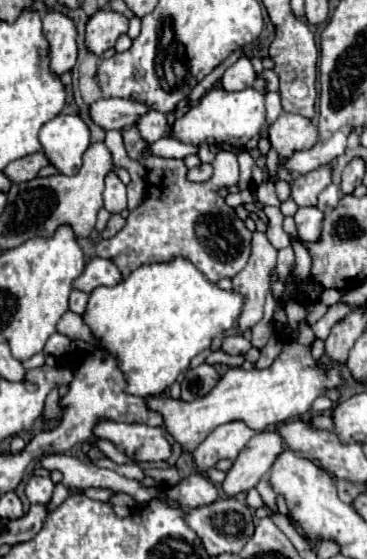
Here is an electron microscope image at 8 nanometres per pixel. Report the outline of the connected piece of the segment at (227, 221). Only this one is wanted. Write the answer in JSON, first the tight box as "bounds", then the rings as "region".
{"bounds":[96,127,252,283],"region":[[[136,127],[130,129],[122,129],[124,135],[124,145],[126,151],[132,159],[140,161],[148,175],[146,175],[146,197],[140,203],[140,207],[136,207],[128,219],[126,225],[122,227],[122,231],[118,231],[112,239],[102,239],[96,243],[96,255],[102,259],[110,259],[112,263],[116,263],[116,267],[120,267],[122,277],[126,279],[134,269],[138,269],[140,265],[148,265],[148,263],[166,263],[168,259],[176,259],[176,257],[184,257],[188,261],[192,261],[192,265],[210,281],[216,283],[224,277],[234,277],[236,273],[240,273],[250,257],[250,241],[252,241],[252,231],[246,229],[244,221],[234,217],[234,209],[230,209],[224,199],[218,195],[220,187],[230,187],[238,183],[238,161],[236,161],[236,153],[232,151],[218,151],[216,159],[214,159],[214,175],[210,181],[206,183],[190,183],[186,179],[186,165],[180,159],[162,159],[162,157],[152,157],[146,153],[148,143],[140,137]]]}

